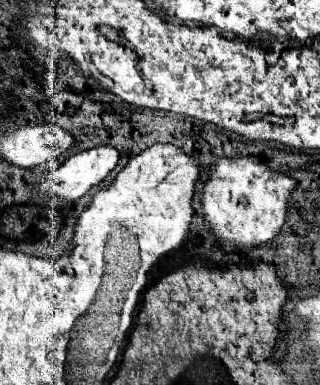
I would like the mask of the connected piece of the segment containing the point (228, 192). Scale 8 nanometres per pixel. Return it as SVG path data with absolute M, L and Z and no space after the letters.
M218 157L210 169L210 179L204 185L204 217L210 223L212 233L220 239L224 253L262 245L274 239L286 223L290 211L290 197L296 181L282 171L266 167L252 157L228 159Z

